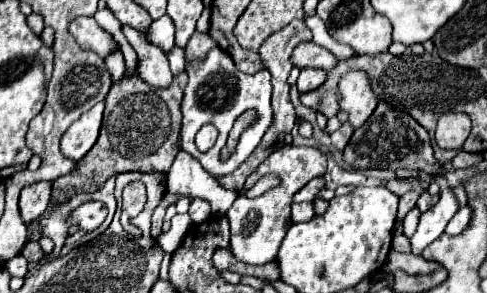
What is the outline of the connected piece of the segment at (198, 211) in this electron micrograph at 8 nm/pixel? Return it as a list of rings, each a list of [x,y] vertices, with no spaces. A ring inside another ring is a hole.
[[[193,200],[191,202],[191,208],[189,208],[189,216],[191,216],[193,224],[199,226],[205,220],[211,218],[211,208],[207,208],[207,202],[205,200]]]

